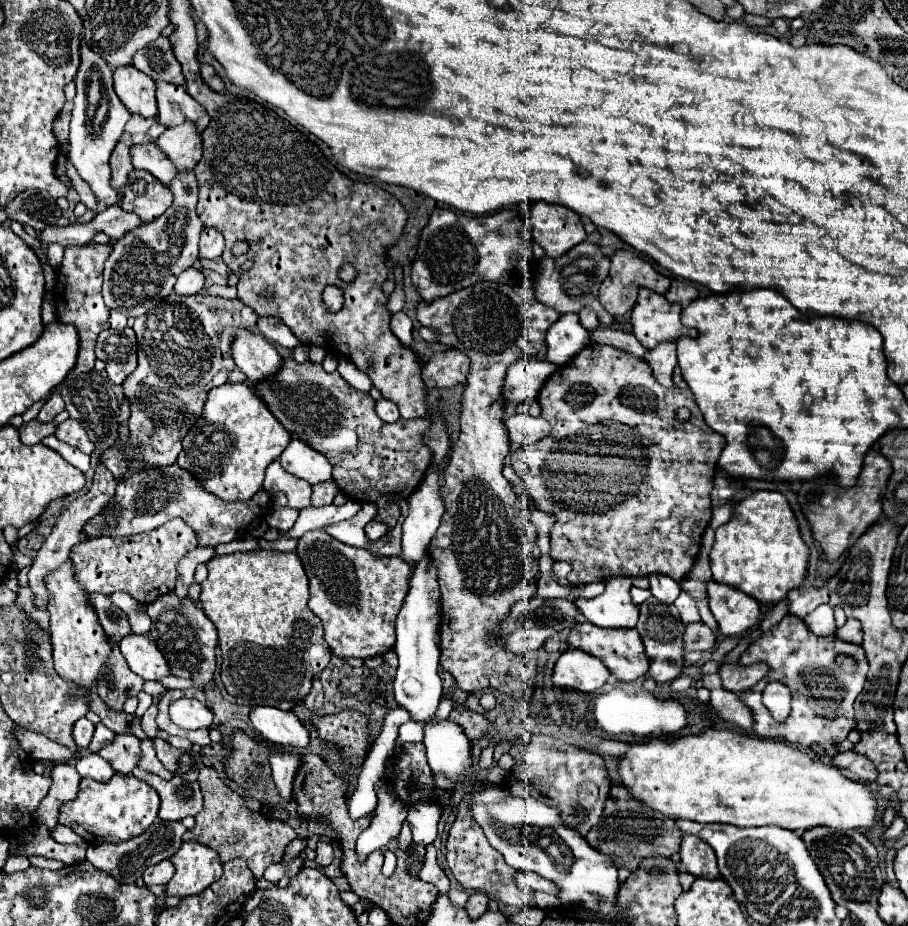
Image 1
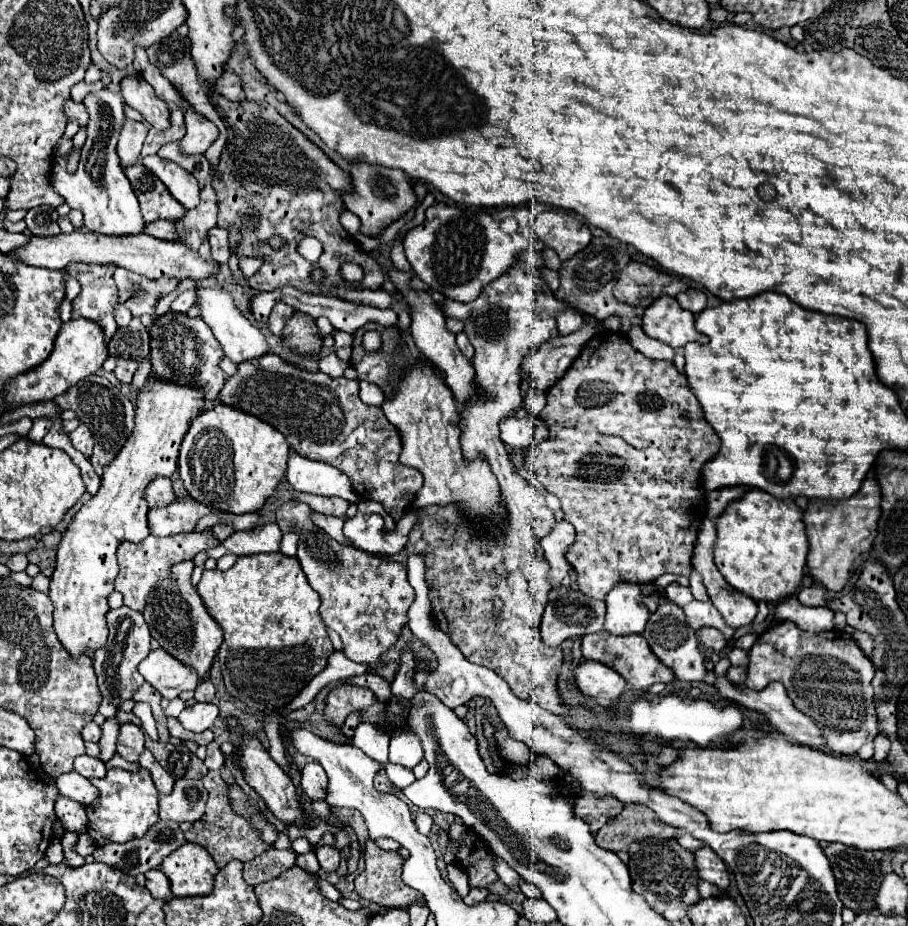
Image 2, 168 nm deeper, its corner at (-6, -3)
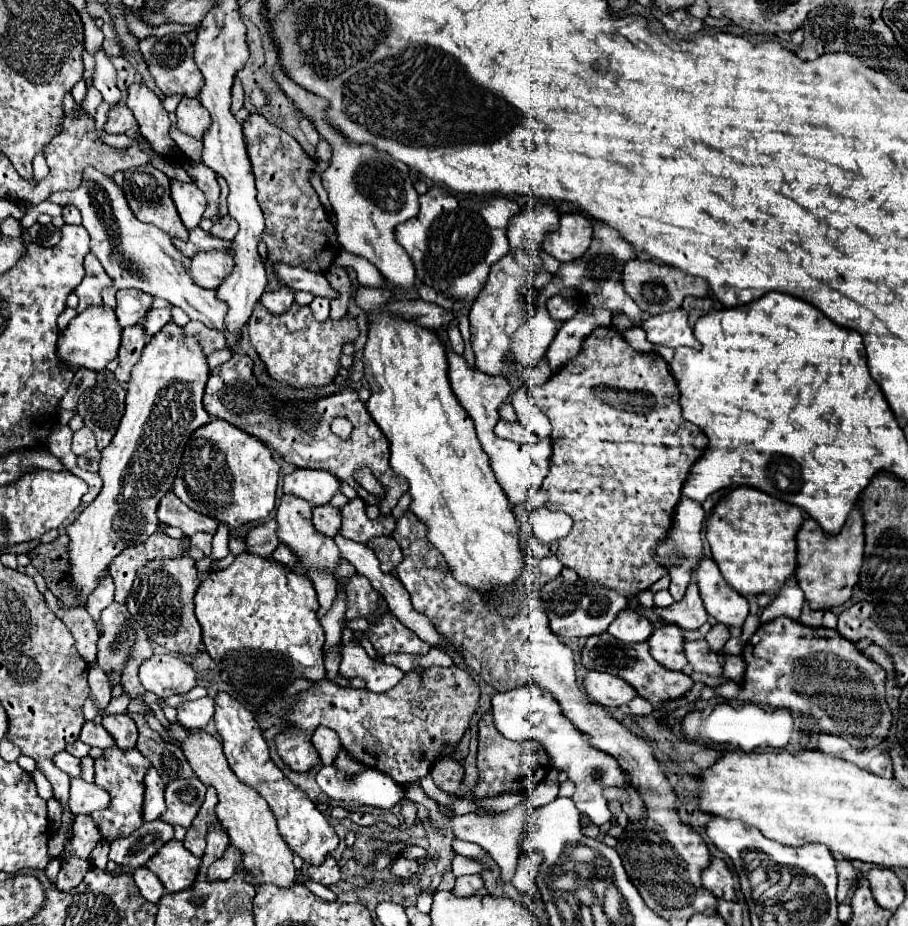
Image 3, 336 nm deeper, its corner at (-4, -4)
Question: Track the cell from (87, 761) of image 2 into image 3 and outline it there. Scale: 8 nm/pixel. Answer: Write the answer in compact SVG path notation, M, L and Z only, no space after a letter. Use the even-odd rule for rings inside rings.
M61 752L59 756L55 756L55 764L59 764L59 768L67 772L71 778L81 776L81 760L71 756L69 752Z

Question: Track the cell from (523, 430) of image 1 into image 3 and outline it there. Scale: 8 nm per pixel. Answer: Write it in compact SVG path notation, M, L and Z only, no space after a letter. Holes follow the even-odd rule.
M499 420L497 426L495 426L495 434L499 438L513 440L513 442L519 442L519 444L533 444L533 442L537 442L537 434L531 432L529 428L525 428L519 420L515 420L515 422Z

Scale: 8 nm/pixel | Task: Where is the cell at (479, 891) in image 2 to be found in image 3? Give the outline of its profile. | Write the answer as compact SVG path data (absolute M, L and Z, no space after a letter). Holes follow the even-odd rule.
M471 874L471 876L461 876L455 880L455 886L453 886L453 894L457 898L469 898L473 894L477 894L477 890L483 888L483 880L479 874Z

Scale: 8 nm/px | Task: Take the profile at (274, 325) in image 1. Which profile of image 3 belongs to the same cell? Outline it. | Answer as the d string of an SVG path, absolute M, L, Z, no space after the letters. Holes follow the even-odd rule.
M283 288L279 292L263 292L261 302L263 302L263 306L271 314L279 316L279 314L283 314L283 312L287 312L291 308L291 304L293 304L293 292L289 288Z

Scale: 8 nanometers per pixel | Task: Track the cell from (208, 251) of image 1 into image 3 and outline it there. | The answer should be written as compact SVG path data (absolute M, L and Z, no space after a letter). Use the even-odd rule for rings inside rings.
M225 216L223 222L213 224L211 234L225 240L225 242L231 242L235 238L235 234L237 234L237 224L235 224L235 220L231 220L231 216Z

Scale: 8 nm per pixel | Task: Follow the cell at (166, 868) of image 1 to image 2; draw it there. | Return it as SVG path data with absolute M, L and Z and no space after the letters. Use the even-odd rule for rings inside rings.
M153 869L153 871L147 871L145 873L145 887L149 889L149 893L153 893L157 899L167 899L171 897L171 885L169 885L169 879L159 871L159 869Z

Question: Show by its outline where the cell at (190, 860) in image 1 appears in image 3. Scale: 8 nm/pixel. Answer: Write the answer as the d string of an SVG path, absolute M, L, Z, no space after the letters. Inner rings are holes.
M171 840L147 862L147 868L157 874L167 892L181 892L193 886L199 872L199 864L201 858L193 856L183 846L183 842Z

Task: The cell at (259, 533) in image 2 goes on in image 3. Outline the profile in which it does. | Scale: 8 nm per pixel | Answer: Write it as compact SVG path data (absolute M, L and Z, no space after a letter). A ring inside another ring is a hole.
M275 520L261 522L259 526L251 528L243 540L247 544L247 552L259 554L259 556L271 556L279 544L277 522Z

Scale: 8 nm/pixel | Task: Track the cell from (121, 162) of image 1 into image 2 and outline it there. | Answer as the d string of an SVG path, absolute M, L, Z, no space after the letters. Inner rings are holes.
M129 119L125 121L125 125L121 127L121 133L119 133L119 141L117 141L117 155L121 159L123 169L135 165L145 137L147 137L147 125L145 123L129 121Z

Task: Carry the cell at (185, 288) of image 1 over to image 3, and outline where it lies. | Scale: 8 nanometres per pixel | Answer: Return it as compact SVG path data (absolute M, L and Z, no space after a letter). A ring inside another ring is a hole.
M157 308L151 310L145 318L143 318L143 328L149 336L157 334L165 324L171 322L171 308Z

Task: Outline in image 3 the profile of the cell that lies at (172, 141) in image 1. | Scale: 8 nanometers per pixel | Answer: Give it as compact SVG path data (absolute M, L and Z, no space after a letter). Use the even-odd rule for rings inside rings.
M181 98L177 106L177 126L183 134L203 140L205 132L211 126L209 112L199 104L197 98Z

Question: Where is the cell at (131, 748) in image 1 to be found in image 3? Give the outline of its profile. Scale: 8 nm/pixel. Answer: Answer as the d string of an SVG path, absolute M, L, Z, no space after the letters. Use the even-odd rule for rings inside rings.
M127 714L103 718L103 728L107 732L111 732L117 748L121 748L121 750L135 748L135 742L137 742L137 726L135 726L135 722Z

